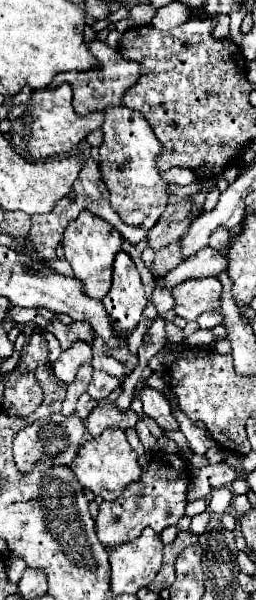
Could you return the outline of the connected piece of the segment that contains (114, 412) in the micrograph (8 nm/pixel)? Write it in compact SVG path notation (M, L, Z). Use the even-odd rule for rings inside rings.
M108 403L104 407L96 407L90 413L90 417L86 419L86 429L92 437L98 437L108 427L120 427L120 429L134 427L138 423L138 419L140 417L132 409L122 411L116 407L116 403Z

